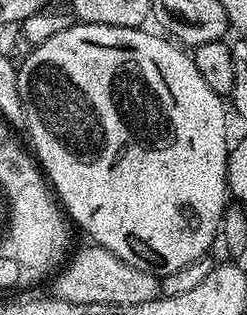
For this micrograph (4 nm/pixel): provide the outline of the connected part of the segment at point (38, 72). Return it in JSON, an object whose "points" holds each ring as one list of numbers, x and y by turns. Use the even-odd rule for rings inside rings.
{"points":[[79,21,73,22,72,26,62,29,62,33,54,33,54,37,50,37,45,43,35,44,31,48,32,52,24,60,19,60,16,76,18,77,18,93,22,97,22,105,24,106,24,127,26,128,26,132,28,131,29,137,32,138,32,143,30,142,31,150,34,152,42,171,45,171,43,174,46,176,51,190,58,196,67,218,75,226,77,223,93,239,89,240,97,248,103,249,105,252,108,250,107,254,111,258,121,259,122,261,126,261,126,265,134,265,134,269,142,269,143,271,149,271,151,275,163,277,174,273,178,269,182,269,186,265,190,265,196,259,205,258,209,254,208,250,211,249,212,242,218,239,218,236,221,234,224,212,230,203,230,192,228,190,228,153,230,150,230,139,228,143,229,112,226,110,226,103,222,96,214,93,214,89,210,89,210,85,206,85,206,81,202,81,202,73,198,73,191,54,183,46,177,45,171,38,165,37,163,34,160,34,161,36,151,35,150,32,144,30,148,29,141,29,140,27,115,27,114,25,98,25,97,23,82,23]]}

